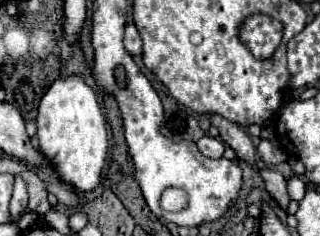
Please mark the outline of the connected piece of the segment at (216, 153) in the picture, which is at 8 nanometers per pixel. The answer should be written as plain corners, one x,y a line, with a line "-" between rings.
202,136
198,142
196,142
198,150
206,156
206,158
222,158
224,154
224,144
222,140
218,138
212,138
212,136

